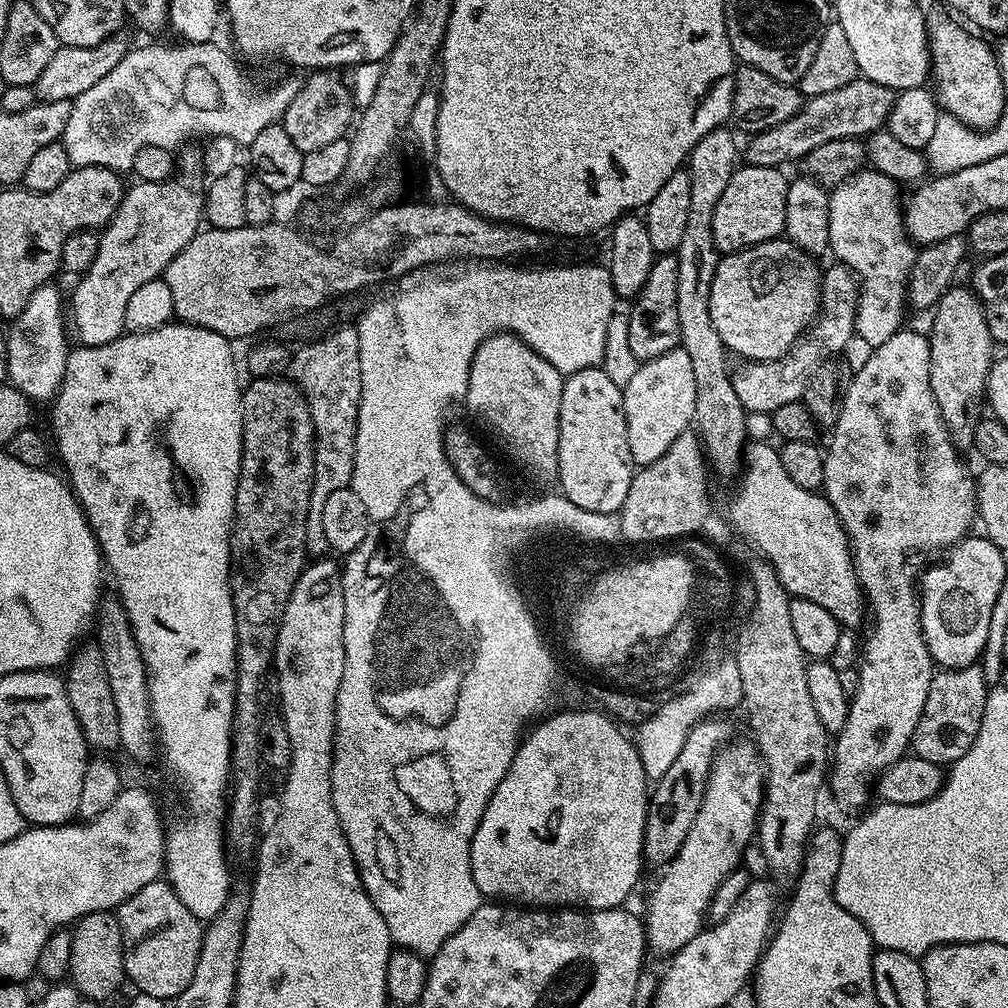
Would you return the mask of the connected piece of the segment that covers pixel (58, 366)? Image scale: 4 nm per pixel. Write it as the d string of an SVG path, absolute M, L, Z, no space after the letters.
M47 282L41 285L34 294L30 294L30 302L26 302L26 310L22 314L11 317L10 326L7 325L8 334L8 380L17 392L25 398L39 402L51 401L62 386L62 378L66 374L66 362L70 351L68 336L64 333L66 328L66 312L60 309L60 292L55 288L55 283Z

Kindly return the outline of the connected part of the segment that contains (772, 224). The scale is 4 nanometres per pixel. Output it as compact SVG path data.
M745 163L733 172L726 191L714 206L714 242L717 253L741 252L767 240L775 240L783 233L786 222L786 190L789 177L784 177L779 167Z

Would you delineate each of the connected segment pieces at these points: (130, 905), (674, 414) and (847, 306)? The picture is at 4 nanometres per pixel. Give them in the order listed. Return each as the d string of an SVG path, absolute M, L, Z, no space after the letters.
M164 878L150 882L150 886L142 886L142 890L126 898L114 914L122 930L124 975L130 984L132 980L133 989L165 1002L175 1001L182 990L190 986L194 966L198 966L205 930L201 917L186 910L182 898L174 894L172 885Z
M676 347L653 360L639 365L634 378L622 389L624 413L626 414L626 438L630 442L632 463L636 466L653 464L670 450L678 434L689 431L696 419L694 410L694 366L690 354L682 347Z
M832 262L827 269L823 269L820 278L820 306L818 315L811 321L810 327L801 335L800 339L792 345L792 348L784 356L777 360L754 360L741 363L740 369L732 372L732 385L738 394L738 402L742 402L745 412L755 414L764 412L770 414L778 410L778 406L786 406L786 402L795 400L803 401L804 391L807 388L808 380L821 363L826 360L839 357L840 351L854 340L855 333L855 312L860 296L860 282L858 277L846 265L839 262Z

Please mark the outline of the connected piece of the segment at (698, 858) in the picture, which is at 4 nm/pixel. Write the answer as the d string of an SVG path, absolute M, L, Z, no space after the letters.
M738 740L716 753L698 818L694 818L694 826L690 826L690 834L686 834L686 842L682 842L678 854L661 871L664 873L648 900L648 917L645 915L642 923L651 951L653 948L656 952L671 954L699 934L705 927L714 890L741 863L744 847L751 840L753 843L757 835L766 773L755 743Z

